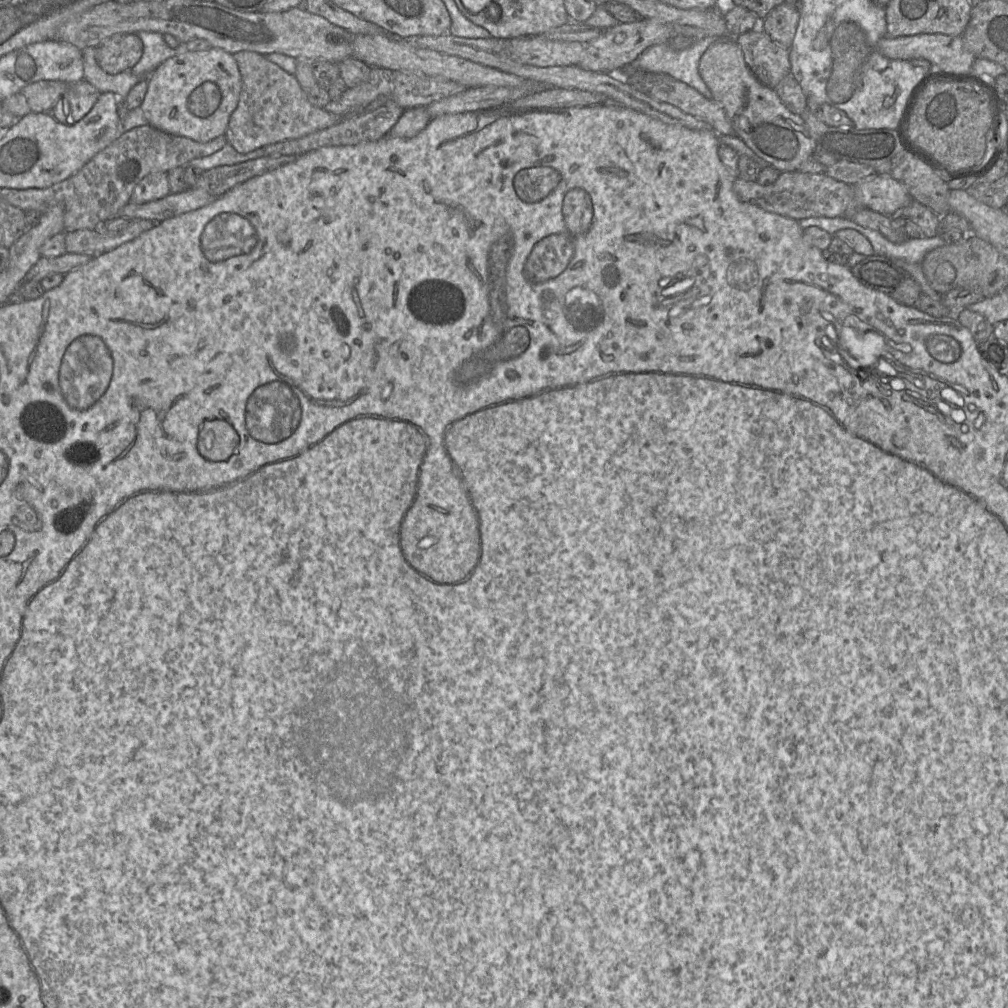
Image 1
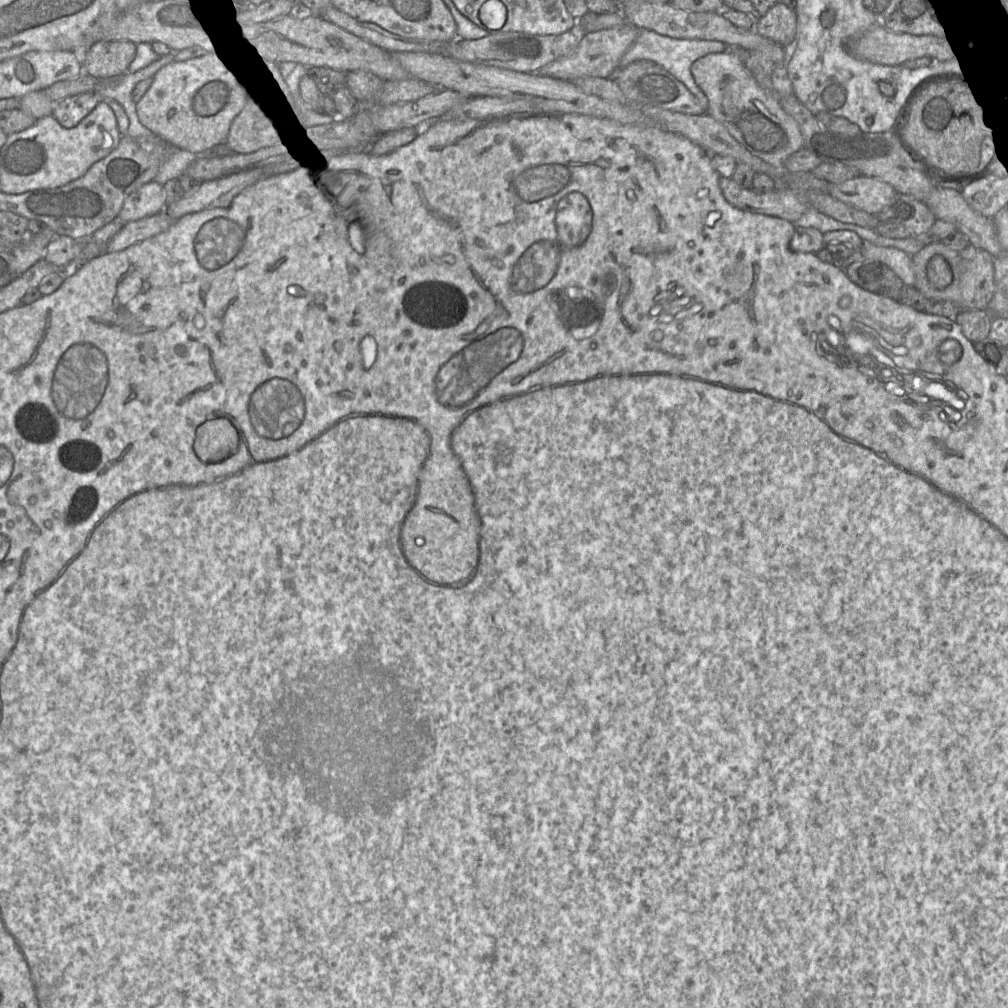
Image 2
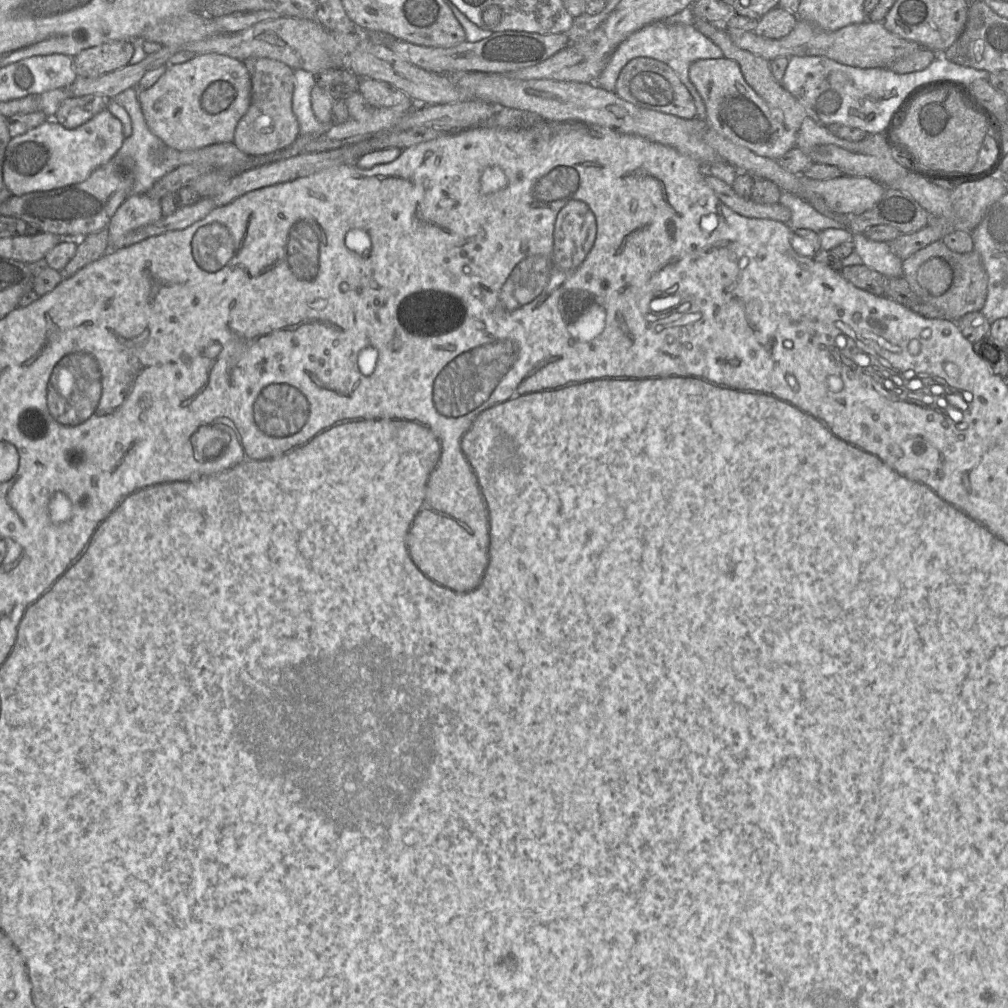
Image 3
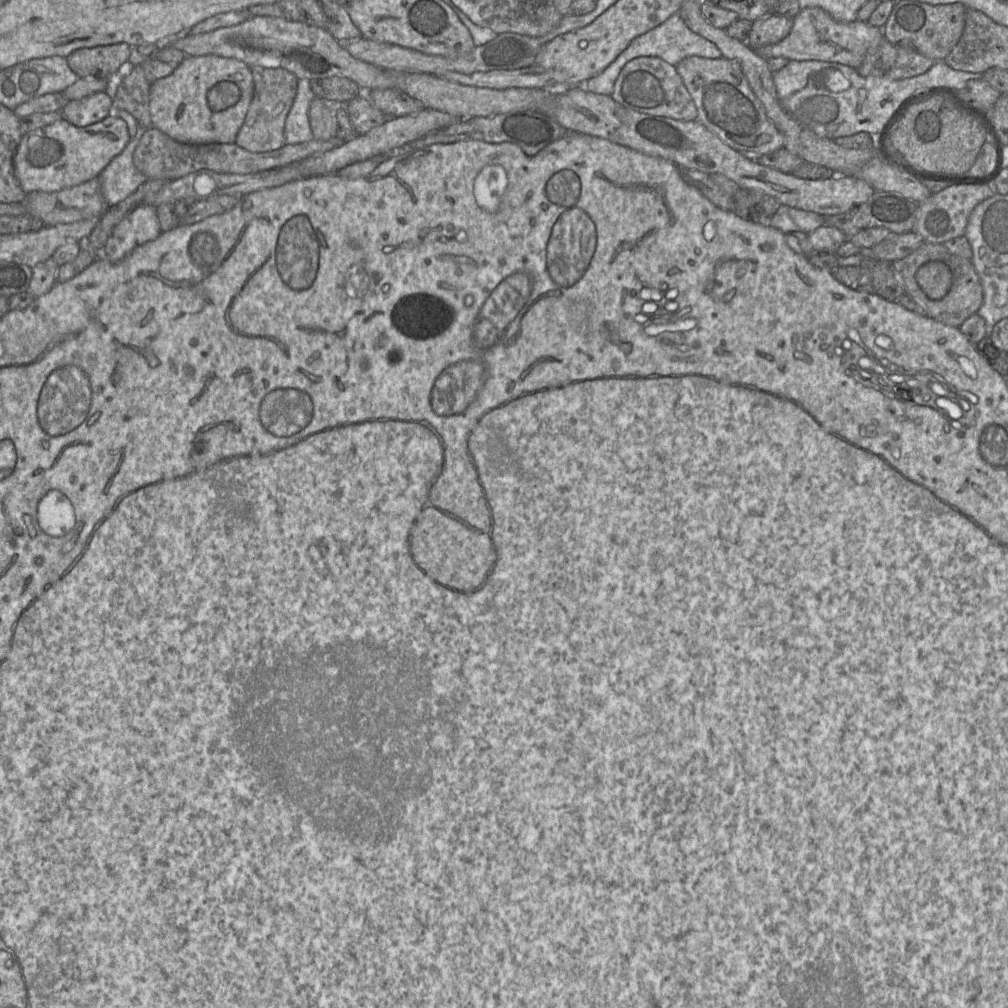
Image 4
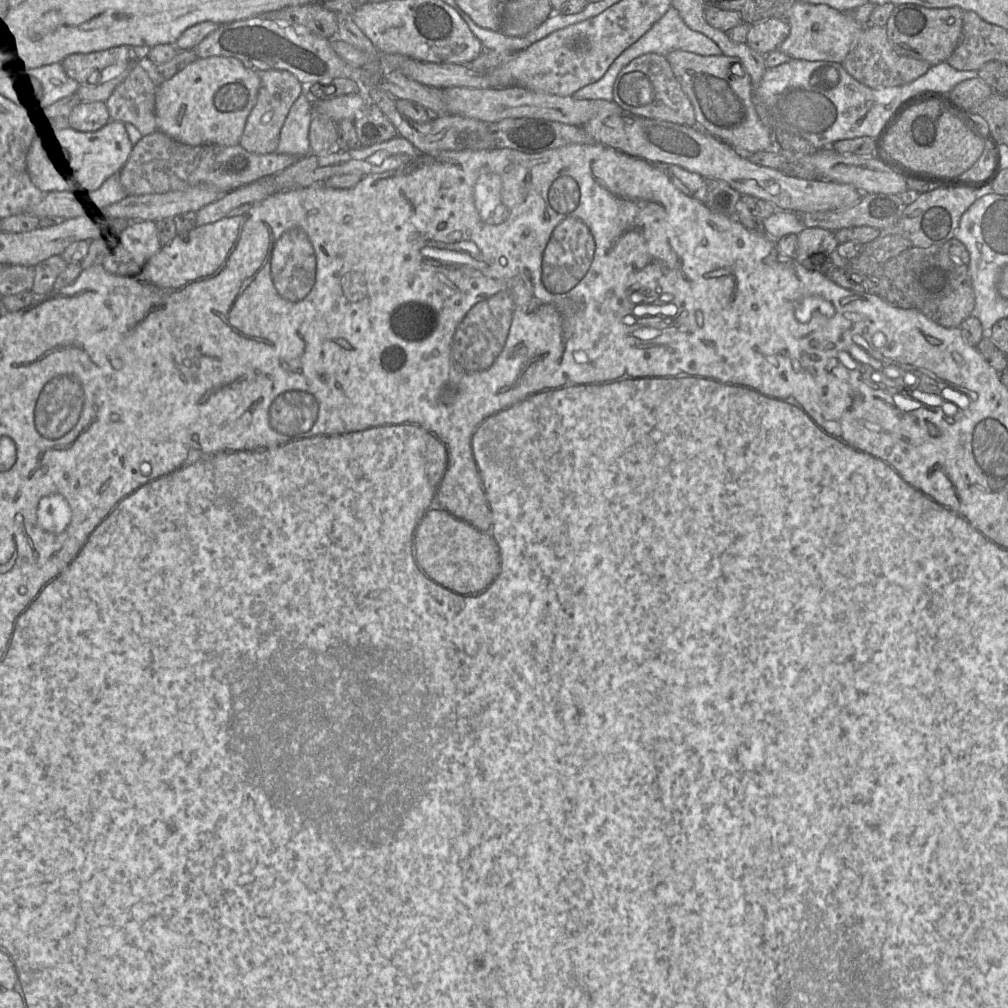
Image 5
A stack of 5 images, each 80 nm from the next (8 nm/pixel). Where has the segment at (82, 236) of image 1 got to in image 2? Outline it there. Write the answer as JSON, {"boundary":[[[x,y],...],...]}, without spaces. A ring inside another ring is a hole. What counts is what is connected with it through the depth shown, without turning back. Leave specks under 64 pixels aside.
{"boundary":[[[164,211],[125,224],[121,230],[111,239],[107,252],[115,252],[152,238],[166,231],[176,220],[171,219]]]}

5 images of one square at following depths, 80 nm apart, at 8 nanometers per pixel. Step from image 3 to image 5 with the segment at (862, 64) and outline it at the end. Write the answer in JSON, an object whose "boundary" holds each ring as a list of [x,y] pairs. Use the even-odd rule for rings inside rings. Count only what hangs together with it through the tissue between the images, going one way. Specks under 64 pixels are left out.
{"boundary":[[[795,1],[787,17],[790,32],[778,50],[791,59],[806,61],[829,61],[841,63],[847,56],[850,47],[864,28],[846,13],[842,13],[825,4],[810,4]]]}

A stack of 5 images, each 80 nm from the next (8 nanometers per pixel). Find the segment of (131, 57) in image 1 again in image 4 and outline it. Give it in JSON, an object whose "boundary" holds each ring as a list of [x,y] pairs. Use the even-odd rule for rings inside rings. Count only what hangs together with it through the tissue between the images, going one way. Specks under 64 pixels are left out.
{"boundary":[[[126,43],[82,48],[74,51],[66,57],[70,69],[78,78],[109,77],[123,68],[130,57],[131,47]]]}

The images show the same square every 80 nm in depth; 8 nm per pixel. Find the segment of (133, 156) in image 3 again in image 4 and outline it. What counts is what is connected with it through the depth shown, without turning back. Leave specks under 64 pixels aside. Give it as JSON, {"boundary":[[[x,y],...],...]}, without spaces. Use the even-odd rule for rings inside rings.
{"boundary":[[[139,127],[136,136],[130,139],[124,150],[111,160],[99,176],[101,191],[109,207],[125,200],[147,181],[133,163],[133,153],[143,131]]]}

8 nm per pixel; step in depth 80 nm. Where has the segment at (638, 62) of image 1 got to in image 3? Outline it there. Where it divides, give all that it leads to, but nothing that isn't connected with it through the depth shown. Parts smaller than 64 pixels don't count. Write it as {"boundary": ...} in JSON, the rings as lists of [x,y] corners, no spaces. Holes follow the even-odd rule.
{"boundary":[[[687,12],[683,18],[675,17],[673,21],[652,23],[629,35],[616,48],[600,76],[591,84],[607,91],[614,91],[621,70],[629,61],[638,57],[652,58],[671,67],[693,97],[697,109],[696,117],[705,120],[706,107],[702,97],[689,79],[689,67],[697,60],[718,59],[724,57],[724,54],[714,42],[695,29],[691,23],[691,13]]]}

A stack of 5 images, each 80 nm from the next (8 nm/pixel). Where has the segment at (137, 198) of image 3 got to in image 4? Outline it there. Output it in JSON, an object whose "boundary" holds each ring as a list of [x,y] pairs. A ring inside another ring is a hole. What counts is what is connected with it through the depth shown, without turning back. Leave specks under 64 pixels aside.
{"boundary":[[[138,205],[114,227],[101,256],[113,263],[120,262],[133,249],[155,240],[160,234],[156,208]]]}

